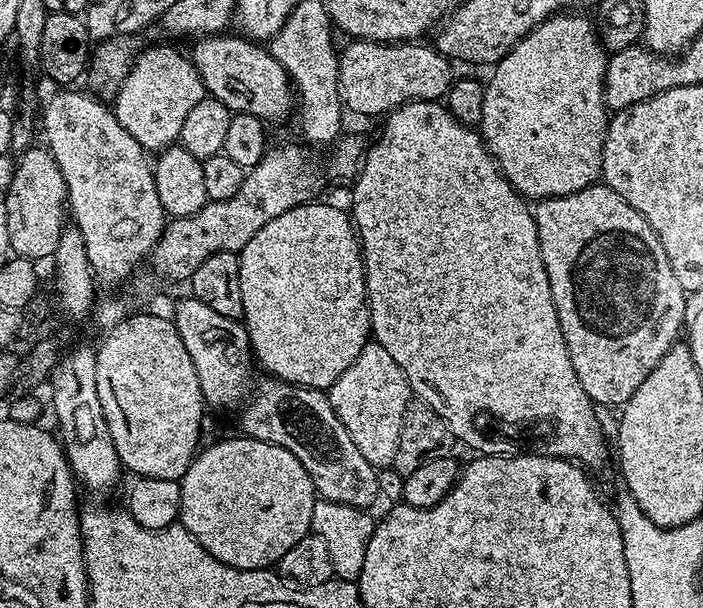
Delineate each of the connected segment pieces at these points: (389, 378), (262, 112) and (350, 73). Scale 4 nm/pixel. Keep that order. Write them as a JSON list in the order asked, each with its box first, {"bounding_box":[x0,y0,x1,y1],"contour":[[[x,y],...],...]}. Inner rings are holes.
[{"bounding_box":[327,343,413,469],"contour":[[[368,343],[358,354],[358,358],[327,389],[328,401],[338,414],[338,422],[346,426],[346,434],[358,446],[362,458],[370,462],[374,469],[391,468],[394,462],[394,454],[398,454],[398,438],[402,434],[402,414],[406,414],[408,401],[413,399],[412,387],[408,385],[408,376],[390,358],[390,353],[380,344]]]},{"bounding_box":[190,34,294,120],"contour":[[[208,34],[190,51],[192,64],[204,83],[209,97],[222,102],[234,114],[248,112],[259,120],[280,120],[294,108],[294,89],[286,70],[272,57],[271,51],[243,35]]]},{"bounding_box":[339,40,453,117],"contour":[[[357,40],[343,45],[339,53],[340,103],[360,116],[383,117],[411,100],[443,101],[452,88],[453,61],[424,42],[381,42]]]}]

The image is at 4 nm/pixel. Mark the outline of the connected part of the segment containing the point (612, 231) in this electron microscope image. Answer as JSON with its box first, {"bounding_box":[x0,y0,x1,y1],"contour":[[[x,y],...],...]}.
{"bounding_box":[534,182,686,406],"contour":[[[603,182],[569,196],[549,196],[535,205],[534,215],[550,294],[574,374],[578,374],[578,382],[582,382],[582,390],[593,404],[623,406],[646,382],[650,370],[673,351],[672,343],[681,339],[686,310],[684,288],[674,278],[666,250],[662,250],[662,242],[658,242],[646,218]]]}

